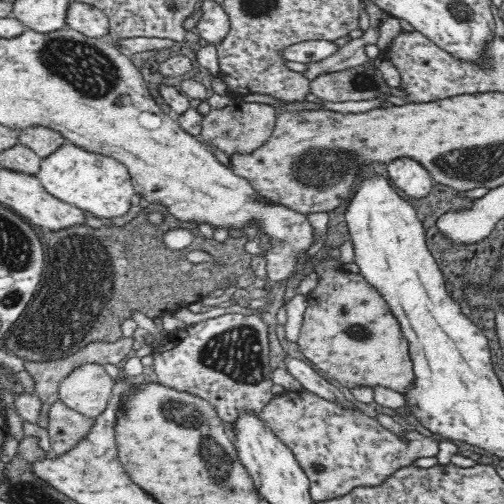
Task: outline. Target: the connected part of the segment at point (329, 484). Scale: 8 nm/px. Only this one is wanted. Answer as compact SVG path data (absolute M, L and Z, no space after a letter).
M306 390L301 393L286 391L280 396L274 396L258 415L279 440L285 442L292 450L300 467L309 478L309 494L315 502L342 497L357 487L381 486L394 472L411 466L416 459L436 457L439 452L439 443L434 439L414 431L406 432L409 441L403 442L378 421L369 418L358 409L354 408L354 411L344 409L342 405L320 398Z

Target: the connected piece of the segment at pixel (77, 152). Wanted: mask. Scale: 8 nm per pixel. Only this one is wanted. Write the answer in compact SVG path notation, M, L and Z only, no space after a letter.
M65 141L52 154L42 158L40 170L37 172L39 181L54 197L77 206L79 209L100 218L122 216L132 204L135 188L128 169L118 159L103 154L90 152Z

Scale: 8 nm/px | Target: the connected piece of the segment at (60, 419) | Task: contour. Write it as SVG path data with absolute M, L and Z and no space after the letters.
M60 398L50 407L47 417L51 448L59 456L72 450L95 423L95 419L72 410Z

